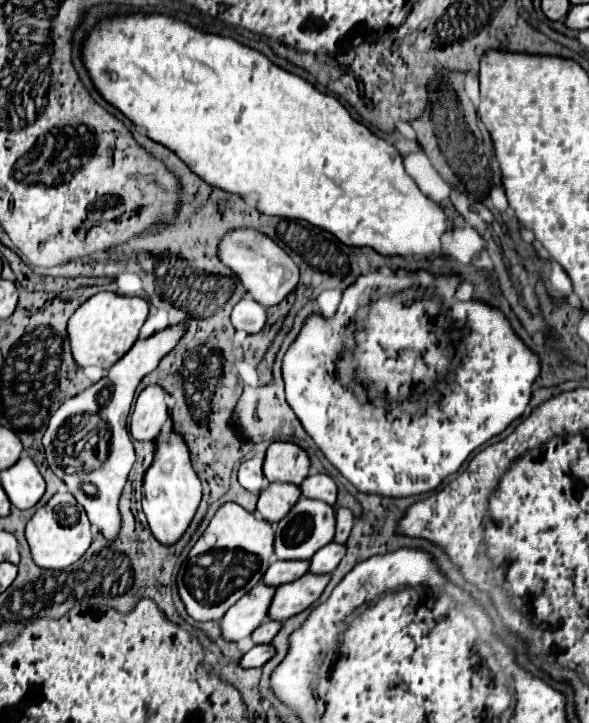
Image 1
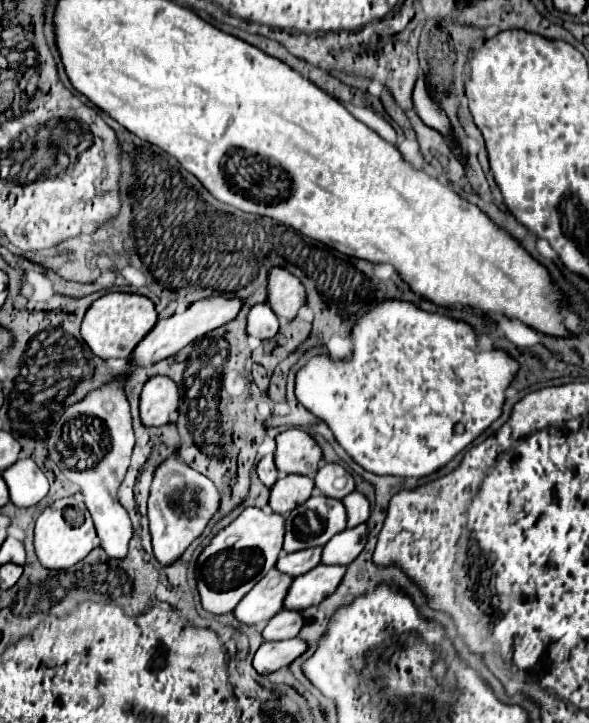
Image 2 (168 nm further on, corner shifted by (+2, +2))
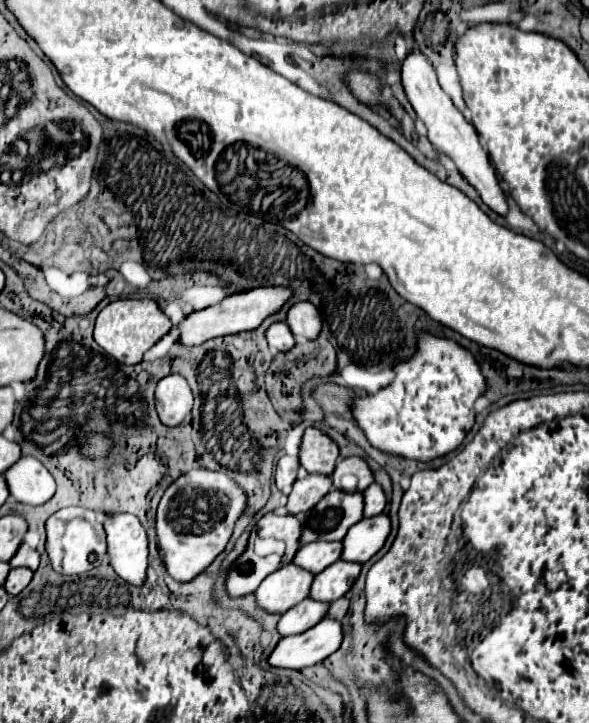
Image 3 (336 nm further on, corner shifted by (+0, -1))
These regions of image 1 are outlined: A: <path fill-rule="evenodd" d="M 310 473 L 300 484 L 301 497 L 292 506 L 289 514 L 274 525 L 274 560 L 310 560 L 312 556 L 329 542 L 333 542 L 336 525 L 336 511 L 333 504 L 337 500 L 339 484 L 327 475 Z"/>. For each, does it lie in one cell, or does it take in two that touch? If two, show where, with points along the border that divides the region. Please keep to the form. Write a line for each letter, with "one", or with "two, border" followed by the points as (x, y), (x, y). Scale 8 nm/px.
A: two, border (301, 497), (320, 499), (332, 506)

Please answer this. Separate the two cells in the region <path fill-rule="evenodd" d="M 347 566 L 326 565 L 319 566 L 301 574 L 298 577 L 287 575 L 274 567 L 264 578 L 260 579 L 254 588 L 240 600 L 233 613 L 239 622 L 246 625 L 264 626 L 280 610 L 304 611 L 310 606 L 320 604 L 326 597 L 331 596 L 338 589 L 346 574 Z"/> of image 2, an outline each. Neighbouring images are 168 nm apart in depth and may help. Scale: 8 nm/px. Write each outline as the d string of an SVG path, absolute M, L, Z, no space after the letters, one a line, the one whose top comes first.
M320 563L310 572L294 577L286 593L284 609L304 611L320 604L338 589L346 571L347 566Z
M274 567L237 604L233 610L236 619L246 625L264 626L284 609L286 593L293 580L294 576Z

